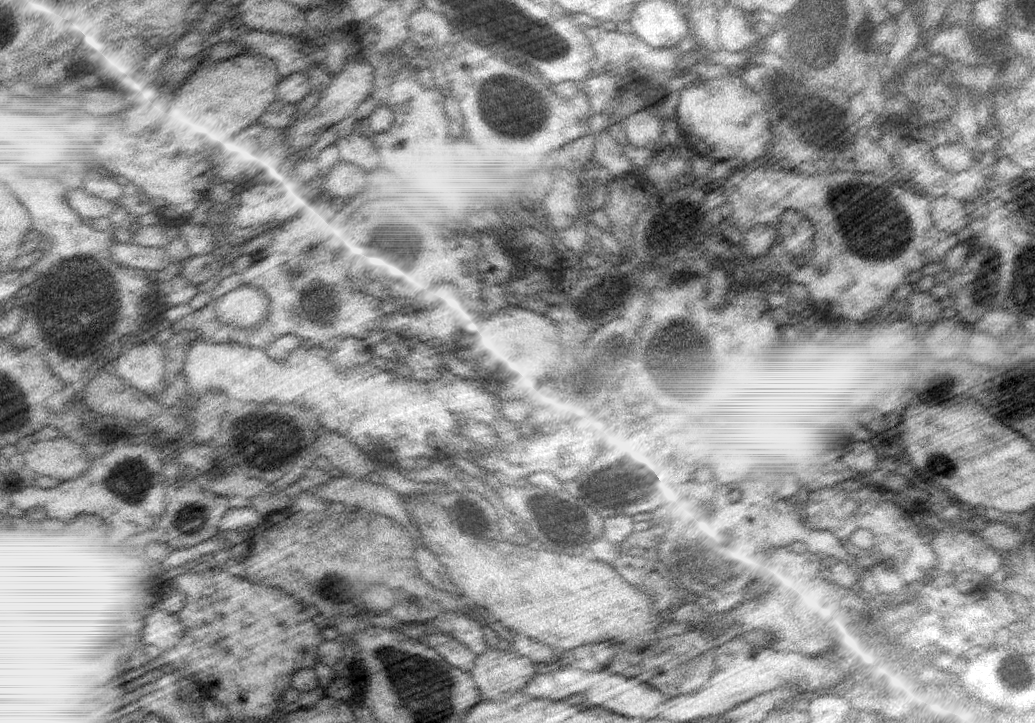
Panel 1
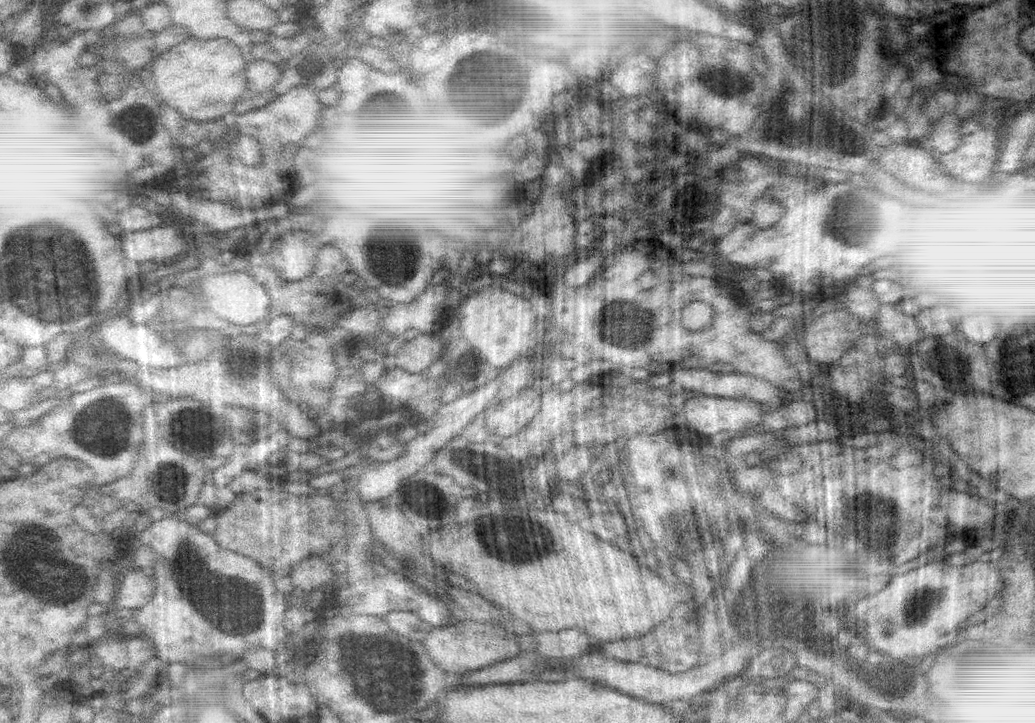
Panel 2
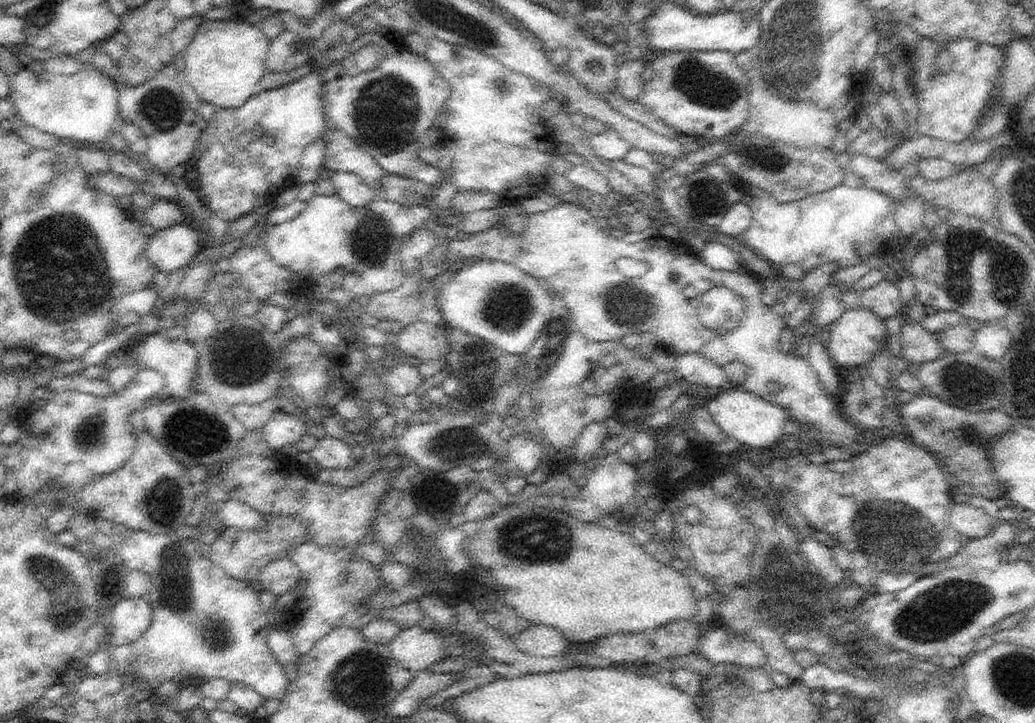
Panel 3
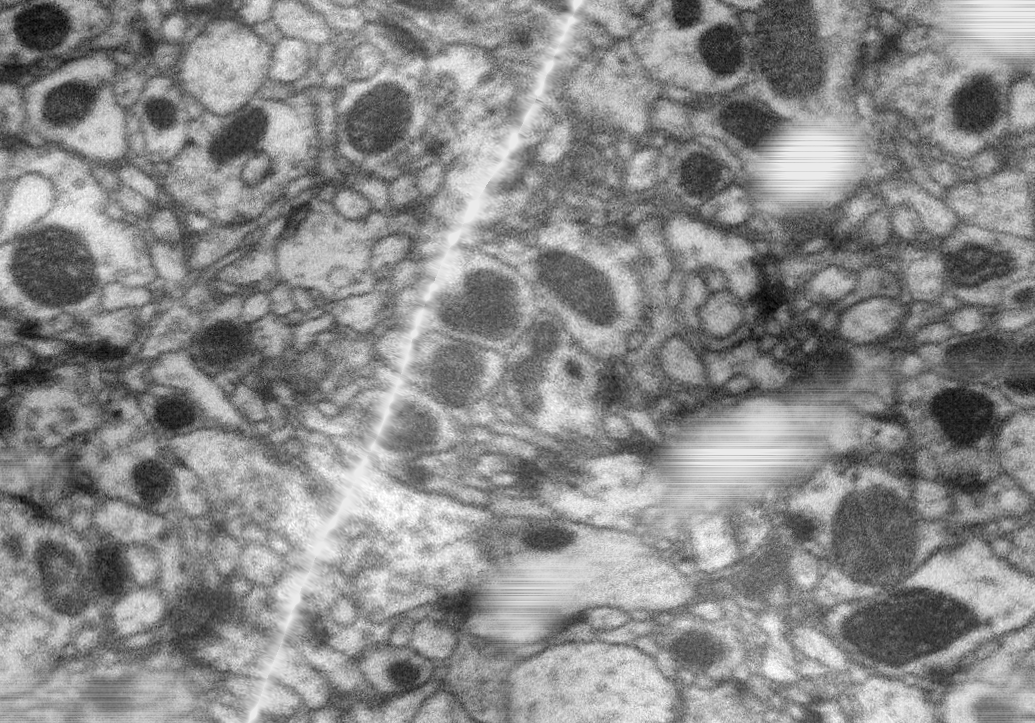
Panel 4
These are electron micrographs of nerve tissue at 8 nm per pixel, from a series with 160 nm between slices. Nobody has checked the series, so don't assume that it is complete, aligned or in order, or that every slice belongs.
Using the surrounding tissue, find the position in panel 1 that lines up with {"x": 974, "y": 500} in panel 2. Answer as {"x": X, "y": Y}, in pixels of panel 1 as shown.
{"x": 976, "y": 522}

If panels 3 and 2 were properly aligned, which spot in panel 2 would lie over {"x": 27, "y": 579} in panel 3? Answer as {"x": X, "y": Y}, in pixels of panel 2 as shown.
{"x": 40, "y": 549}

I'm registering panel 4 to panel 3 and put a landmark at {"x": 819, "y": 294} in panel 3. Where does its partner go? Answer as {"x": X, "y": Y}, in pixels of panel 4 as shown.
{"x": 820, "y": 288}

